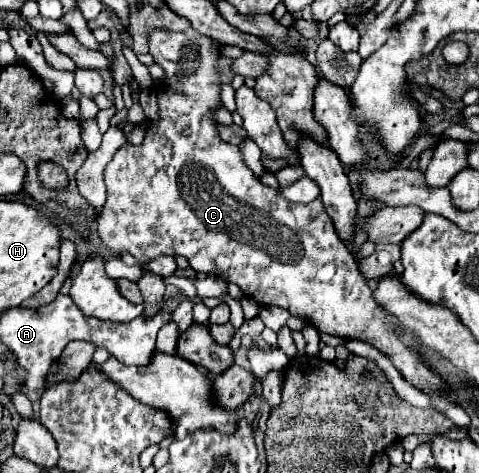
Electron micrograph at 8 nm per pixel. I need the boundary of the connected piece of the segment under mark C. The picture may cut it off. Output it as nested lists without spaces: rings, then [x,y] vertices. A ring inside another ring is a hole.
[[[189,27],[187,31],[181,31],[181,33],[171,33],[171,31],[163,31],[163,29],[155,29],[155,33],[149,33],[149,53],[151,57],[155,59],[155,63],[165,71],[165,83],[163,83],[163,89],[161,93],[157,93],[157,103],[159,103],[159,119],[157,121],[151,121],[153,125],[147,127],[147,133],[145,133],[145,141],[141,145],[131,145],[131,143],[125,143],[117,153],[115,157],[111,159],[111,163],[105,167],[105,185],[107,185],[107,201],[105,201],[105,207],[101,211],[101,215],[97,217],[97,229],[99,229],[99,237],[103,239],[103,243],[113,249],[117,255],[127,251],[131,253],[137,261],[141,263],[147,263],[147,261],[153,261],[155,257],[161,257],[161,255],[183,255],[189,259],[191,267],[197,271],[197,273],[205,273],[205,275],[215,275],[215,277],[221,277],[229,283],[235,283],[241,287],[241,291],[255,299],[259,305],[273,305],[273,307],[281,307],[281,309],[287,309],[291,315],[297,315],[297,317],[303,317],[307,319],[313,327],[317,327],[319,333],[327,333],[327,335],[335,335],[335,337],[343,337],[343,339],[359,339],[359,341],[365,341],[369,345],[373,345],[375,349],[379,349],[383,355],[387,355],[391,359],[391,363],[395,365],[395,369],[417,389],[421,389],[425,395],[443,395],[447,397],[449,401],[453,403],[459,403],[457,395],[451,391],[451,387],[447,385],[447,381],[443,381],[443,377],[439,373],[435,373],[431,369],[431,365],[419,355],[419,349],[421,349],[421,343],[413,343],[413,345],[405,345],[397,335],[395,335],[395,327],[399,325],[399,321],[387,313],[373,297],[373,291],[371,287],[367,285],[363,273],[359,271],[359,263],[355,263],[355,255],[351,255],[349,247],[345,247],[345,243],[339,239],[335,227],[333,227],[333,221],[331,217],[323,211],[323,201],[317,199],[317,201],[311,201],[307,205],[291,205],[285,197],[279,197],[279,191],[263,185],[255,175],[253,171],[243,163],[243,155],[237,147],[233,145],[227,145],[221,141],[215,125],[217,125],[217,119],[215,119],[215,111],[219,107],[223,107],[221,103],[221,79],[219,79],[219,69],[217,69],[217,59],[219,59],[219,53],[215,53],[215,49],[219,49],[219,43],[213,41],[211,37],[207,39],[205,35],[201,35],[199,31],[195,31],[193,27]]]

